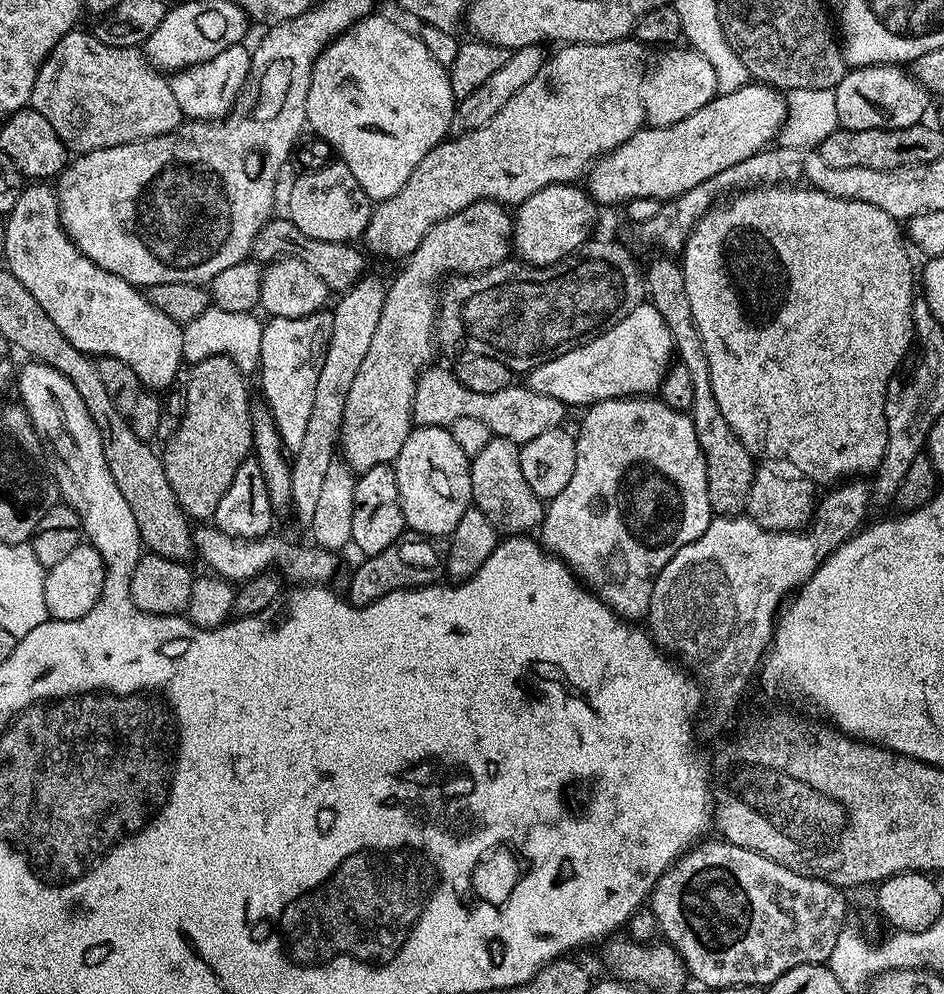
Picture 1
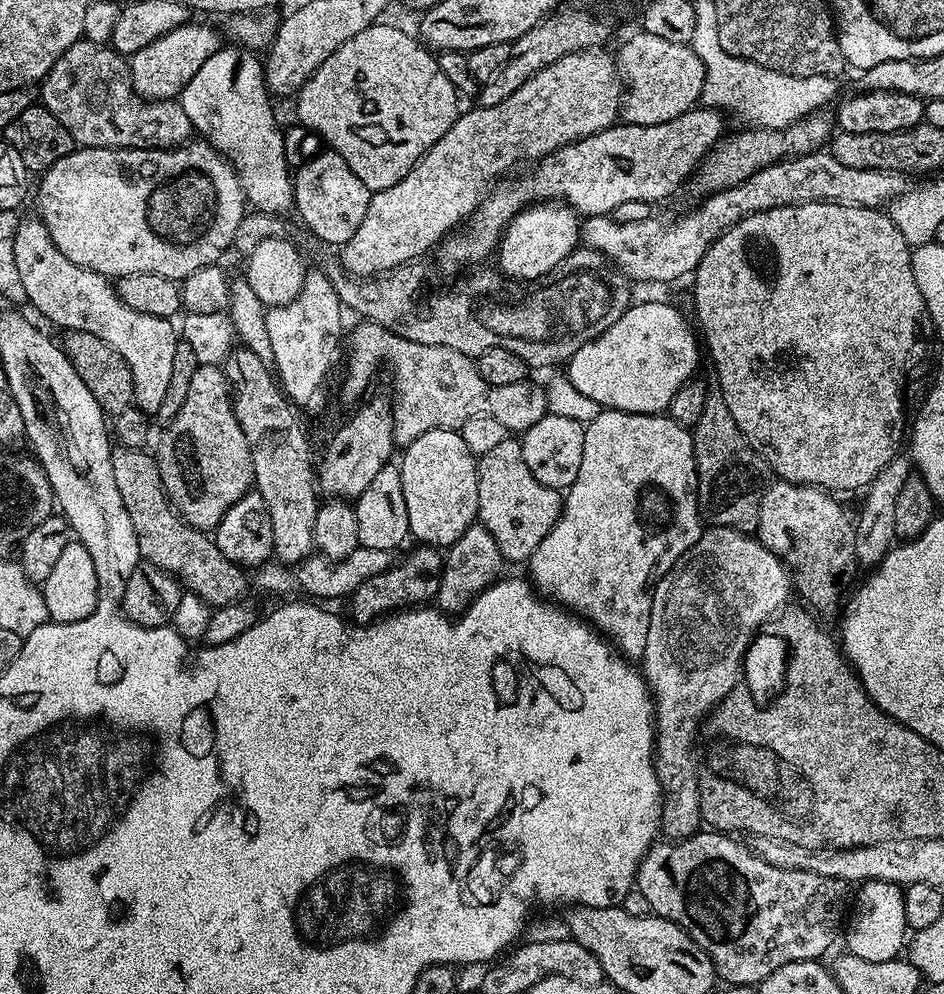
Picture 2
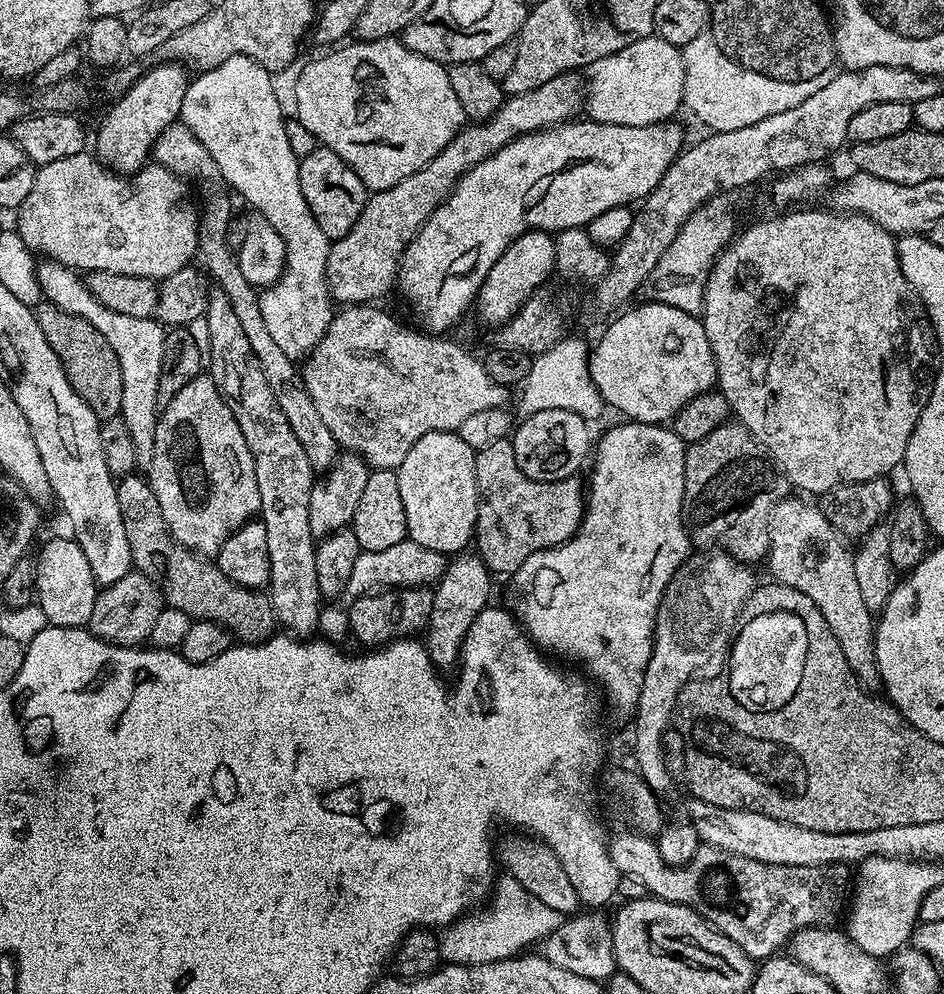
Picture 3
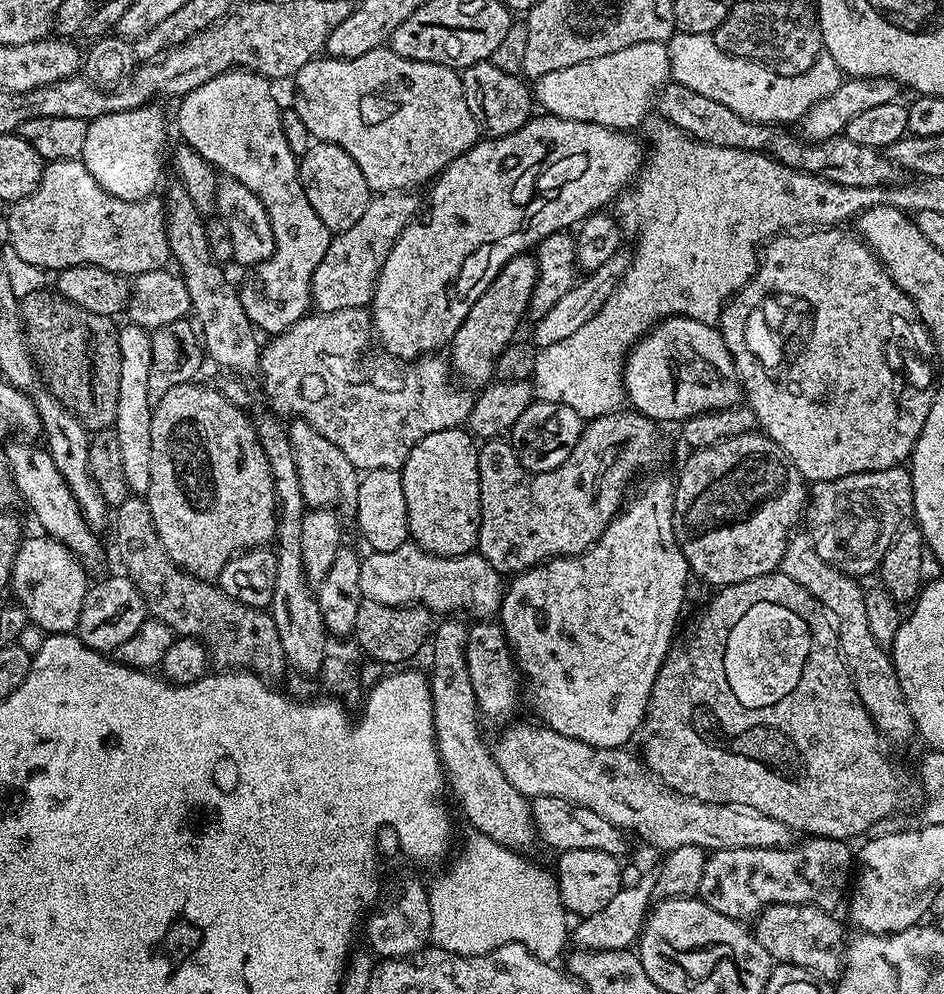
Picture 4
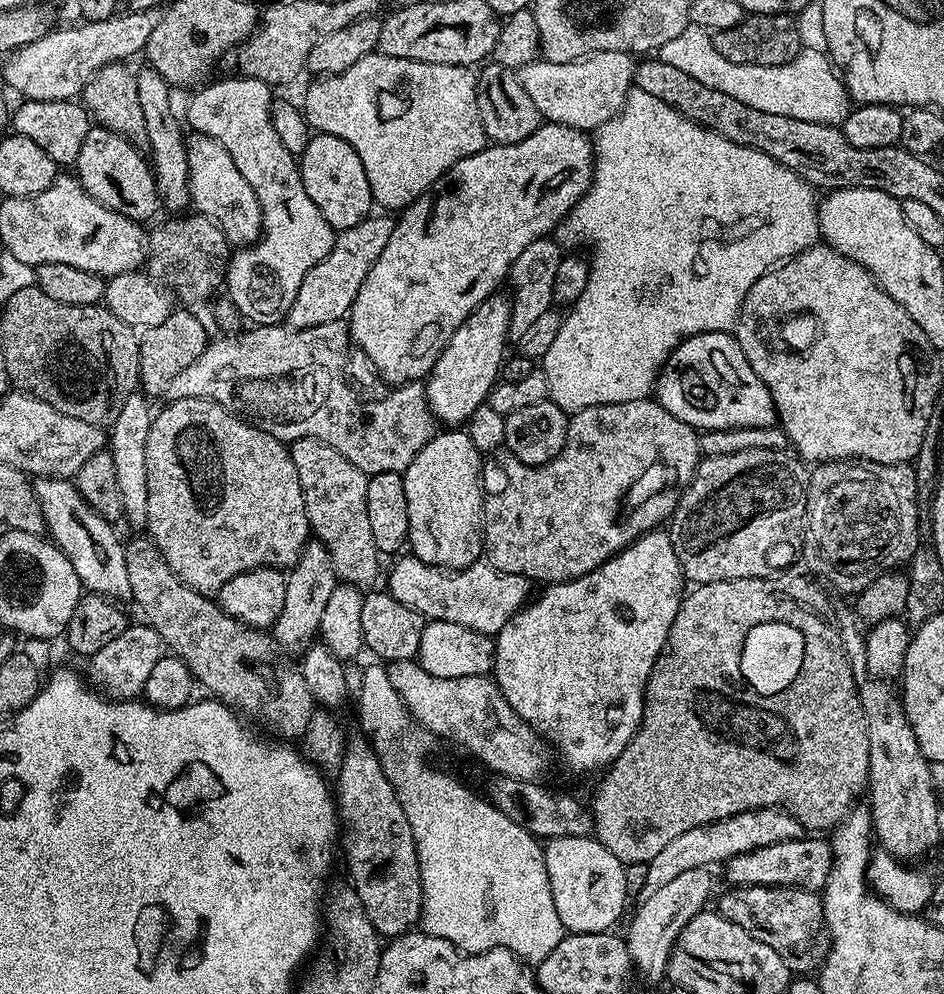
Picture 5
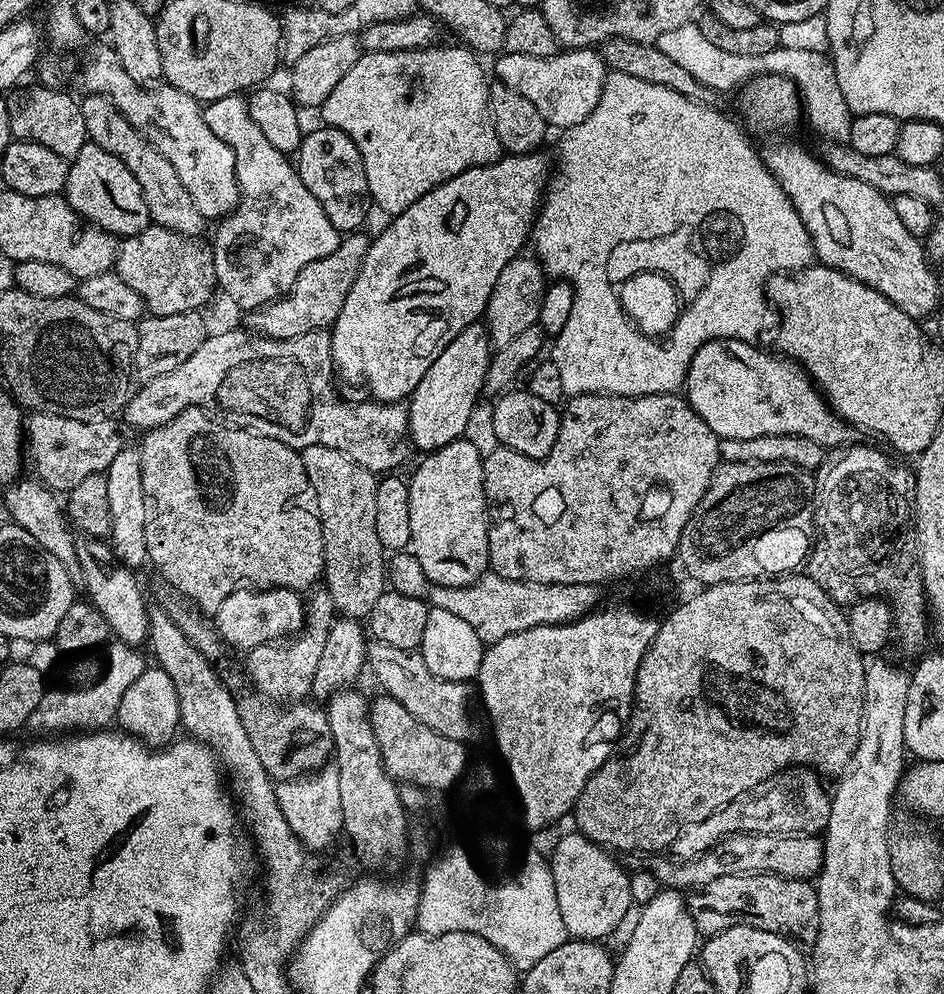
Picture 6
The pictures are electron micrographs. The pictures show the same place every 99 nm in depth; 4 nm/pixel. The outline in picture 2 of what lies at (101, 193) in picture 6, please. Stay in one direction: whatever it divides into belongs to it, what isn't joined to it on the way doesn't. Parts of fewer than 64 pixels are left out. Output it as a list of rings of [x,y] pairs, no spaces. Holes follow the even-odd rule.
[[[189,22],[170,30],[162,38],[142,46],[130,58],[132,66],[132,88],[145,100],[170,100],[179,97],[180,91],[202,70],[202,62],[222,47],[222,36],[208,24]]]

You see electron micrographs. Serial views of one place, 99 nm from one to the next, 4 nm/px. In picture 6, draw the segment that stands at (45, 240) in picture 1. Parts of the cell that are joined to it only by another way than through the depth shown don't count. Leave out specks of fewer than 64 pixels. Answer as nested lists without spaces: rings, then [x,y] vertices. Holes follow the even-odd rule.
[[[126,446],[110,462],[106,478],[106,491],[110,501],[110,530],[112,535],[110,543],[112,552],[125,567],[139,570],[148,564],[148,551],[146,550],[146,498],[142,490],[142,458],[139,447]]]

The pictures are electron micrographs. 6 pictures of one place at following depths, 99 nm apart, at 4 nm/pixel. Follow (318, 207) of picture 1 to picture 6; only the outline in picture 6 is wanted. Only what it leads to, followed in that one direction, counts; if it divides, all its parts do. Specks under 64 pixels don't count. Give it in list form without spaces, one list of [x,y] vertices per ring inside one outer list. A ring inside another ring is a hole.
[[[331,126],[319,127],[301,139],[300,151],[294,160],[302,182],[306,190],[310,190],[314,198],[318,198],[334,230],[347,234],[363,229],[364,219],[368,216],[368,208],[370,209],[370,197],[366,166],[362,166],[362,154],[342,130]]]

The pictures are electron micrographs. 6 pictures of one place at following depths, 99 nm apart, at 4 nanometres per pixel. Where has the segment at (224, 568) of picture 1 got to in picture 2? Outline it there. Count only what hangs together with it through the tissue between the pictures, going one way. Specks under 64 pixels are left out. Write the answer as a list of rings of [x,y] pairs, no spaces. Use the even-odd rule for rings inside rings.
[[[359,547],[354,550],[354,554],[346,554],[346,558],[335,562],[329,562],[325,556],[313,554],[295,567],[279,562],[262,564],[255,569],[254,584],[255,587],[257,584],[264,592],[292,592],[297,584],[308,595],[305,597],[315,597],[317,601],[328,602],[324,600],[340,600],[343,596],[344,599],[351,597],[352,592],[358,590],[362,582],[366,582],[366,578],[374,578],[374,574],[382,574],[382,570],[386,570],[393,563],[392,552]]]

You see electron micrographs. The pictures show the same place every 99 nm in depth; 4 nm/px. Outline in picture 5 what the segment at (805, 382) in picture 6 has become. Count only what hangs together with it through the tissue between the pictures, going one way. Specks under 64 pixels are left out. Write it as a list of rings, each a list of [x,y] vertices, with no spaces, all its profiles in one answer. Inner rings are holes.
[[[700,332],[697,336],[687,336],[660,369],[654,396],[660,405],[674,414],[674,418],[682,418],[682,422],[691,428],[706,432],[727,428],[771,428],[778,420],[770,390],[762,378],[754,374],[750,362],[746,362],[746,354],[742,354],[740,343],[732,332]]]

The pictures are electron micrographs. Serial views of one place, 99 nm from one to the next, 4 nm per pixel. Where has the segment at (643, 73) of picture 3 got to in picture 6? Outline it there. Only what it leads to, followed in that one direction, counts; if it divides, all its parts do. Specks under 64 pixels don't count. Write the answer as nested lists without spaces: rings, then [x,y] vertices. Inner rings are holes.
[[[595,47],[574,48],[571,50],[557,51],[554,56],[543,56],[534,58],[534,54],[514,54],[513,52],[504,52],[497,55],[495,79],[504,83],[511,90],[522,94],[542,114],[548,126],[556,130],[563,130],[582,122],[598,106],[598,98],[604,89],[604,77],[606,69],[604,60]]]

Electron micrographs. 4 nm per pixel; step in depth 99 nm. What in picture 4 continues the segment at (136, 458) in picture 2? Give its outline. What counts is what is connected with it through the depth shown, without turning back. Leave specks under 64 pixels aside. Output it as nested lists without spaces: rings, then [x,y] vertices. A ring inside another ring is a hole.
[[[140,494],[129,495],[126,502],[122,502],[122,506],[118,506],[114,509],[114,520],[116,516],[116,548],[120,551],[120,560],[124,563],[123,571],[131,578],[134,582],[134,586],[138,586],[138,590],[142,594],[142,598],[146,602],[148,607],[148,615],[153,620],[158,622],[166,622],[166,626],[170,626],[170,630],[176,636],[189,636],[195,640],[201,640],[206,646],[208,651],[208,659],[217,669],[220,670],[247,670],[256,676],[263,676],[265,680],[269,682],[276,682],[276,679],[283,674],[284,668],[289,667],[288,657],[285,656],[282,650],[282,638],[278,638],[278,626],[274,626],[274,618],[272,617],[271,611],[263,608],[255,608],[254,606],[246,606],[242,602],[238,602],[234,598],[230,598],[230,594],[226,594],[221,590],[219,583],[203,580],[198,578],[194,574],[184,572],[178,565],[173,562],[170,557],[166,554],[166,550],[162,546],[162,542],[158,538],[158,530],[154,530],[154,522],[150,518],[150,506],[148,505],[147,499]]]

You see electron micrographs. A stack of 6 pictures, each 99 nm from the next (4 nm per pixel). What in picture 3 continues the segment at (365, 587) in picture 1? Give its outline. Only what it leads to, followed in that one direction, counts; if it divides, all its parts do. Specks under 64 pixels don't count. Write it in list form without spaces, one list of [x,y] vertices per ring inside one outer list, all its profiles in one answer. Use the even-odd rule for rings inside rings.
[[[431,587],[385,588],[357,596],[347,605],[349,630],[358,643],[368,650],[375,650],[392,643],[423,633],[430,622],[430,610],[434,607],[434,591]]]

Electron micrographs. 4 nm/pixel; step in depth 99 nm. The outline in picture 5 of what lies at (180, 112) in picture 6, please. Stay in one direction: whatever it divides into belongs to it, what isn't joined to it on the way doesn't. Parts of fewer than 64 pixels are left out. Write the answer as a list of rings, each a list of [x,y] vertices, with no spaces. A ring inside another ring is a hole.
[[[193,135],[187,141],[188,185],[192,195],[191,207],[197,213],[214,221],[224,231],[229,245],[247,246],[260,239],[262,216],[250,182],[242,178],[234,158],[214,138]]]

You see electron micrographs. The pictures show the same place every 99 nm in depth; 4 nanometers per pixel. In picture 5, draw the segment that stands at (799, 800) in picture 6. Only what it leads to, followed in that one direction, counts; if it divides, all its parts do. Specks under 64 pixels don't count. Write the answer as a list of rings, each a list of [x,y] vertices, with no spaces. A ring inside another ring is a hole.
[[[777,807],[739,812],[725,820],[703,824],[702,827],[694,830],[686,830],[686,834],[678,834],[674,842],[668,843],[660,853],[654,854],[654,858],[647,865],[646,886],[642,886],[639,895],[645,897],[654,894],[654,890],[666,886],[666,882],[678,878],[678,874],[682,874],[685,870],[713,866],[712,864],[720,866],[738,854],[753,852],[762,846],[801,839],[805,832],[804,825],[799,824],[794,816],[788,815]]]

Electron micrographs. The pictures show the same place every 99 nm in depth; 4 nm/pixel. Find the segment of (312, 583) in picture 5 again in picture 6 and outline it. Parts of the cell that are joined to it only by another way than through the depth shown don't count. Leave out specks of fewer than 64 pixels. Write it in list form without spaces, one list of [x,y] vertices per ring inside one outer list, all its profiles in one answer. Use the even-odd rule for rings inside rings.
[[[327,590],[313,591],[307,597],[304,627],[299,632],[270,644],[253,644],[247,649],[248,676],[256,687],[253,689],[259,695],[276,702],[303,701],[311,693],[314,673],[318,671],[318,658],[322,658],[326,634],[330,634],[330,626],[337,616],[336,607]]]

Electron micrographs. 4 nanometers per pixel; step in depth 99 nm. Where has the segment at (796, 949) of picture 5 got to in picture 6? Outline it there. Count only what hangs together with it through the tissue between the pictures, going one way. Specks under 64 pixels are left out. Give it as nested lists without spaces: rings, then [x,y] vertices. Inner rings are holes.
[[[723,876],[714,878],[714,882],[709,884],[699,885],[687,897],[687,902],[697,933],[705,937],[741,924],[787,936],[804,950],[810,950],[818,938],[818,894],[815,887],[806,880],[787,880],[785,876]]]

